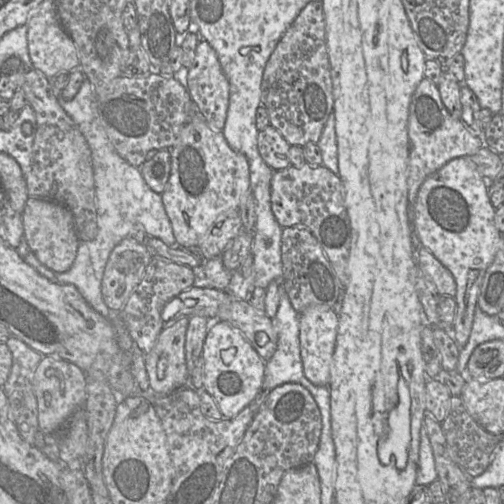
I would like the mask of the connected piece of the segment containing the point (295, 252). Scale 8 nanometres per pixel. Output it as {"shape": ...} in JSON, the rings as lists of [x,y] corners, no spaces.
{"shape":[[[304,225],[283,228],[281,256],[283,264],[282,285],[293,308],[302,313],[315,305],[333,308],[340,291],[340,281],[325,252],[310,229]]]}

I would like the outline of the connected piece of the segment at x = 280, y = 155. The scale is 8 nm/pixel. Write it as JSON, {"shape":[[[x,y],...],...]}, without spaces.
{"shape":[[[272,125],[259,131],[257,145],[265,163],[274,171],[279,171],[291,165],[289,159],[290,144]]]}

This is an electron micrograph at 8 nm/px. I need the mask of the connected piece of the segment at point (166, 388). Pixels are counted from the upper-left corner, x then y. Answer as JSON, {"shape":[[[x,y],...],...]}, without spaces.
{"shape":[[[189,317],[163,327],[152,350],[145,355],[150,389],[165,395],[189,384],[185,343]]]}

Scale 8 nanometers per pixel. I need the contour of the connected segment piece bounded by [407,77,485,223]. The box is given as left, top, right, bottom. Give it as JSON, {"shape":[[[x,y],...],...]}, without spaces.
{"shape":[[[424,77],[416,87],[409,105],[408,136],[410,141],[410,152],[408,162],[407,186],[408,186],[408,217],[414,223],[414,206],[420,186],[424,180],[443,167],[450,160],[457,157],[469,157],[475,154],[485,145],[483,131],[481,134],[472,132],[461,119],[453,117],[444,106],[438,85]]]}

